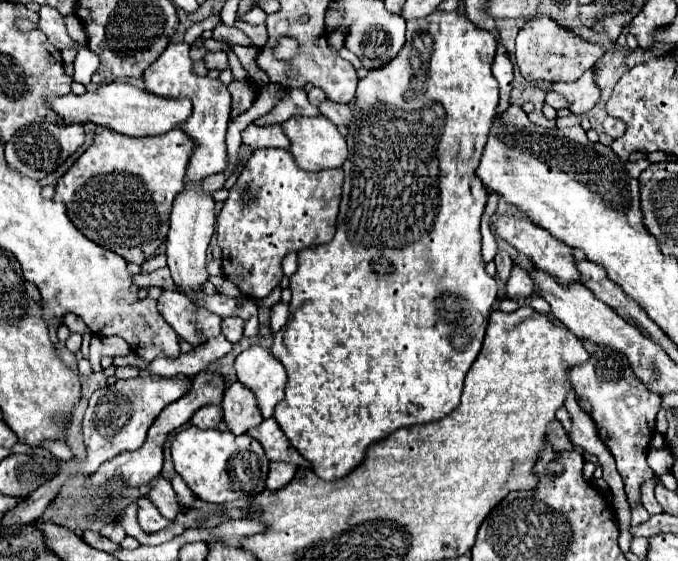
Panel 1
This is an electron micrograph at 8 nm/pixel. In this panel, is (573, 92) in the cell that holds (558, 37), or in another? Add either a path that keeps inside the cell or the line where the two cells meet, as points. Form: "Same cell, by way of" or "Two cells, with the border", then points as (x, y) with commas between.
Two cells, with the border (534, 83), (536, 81), (545, 81), (550, 83), (576, 82), (588, 69), (593, 68)

